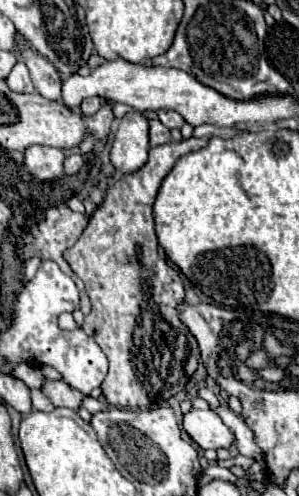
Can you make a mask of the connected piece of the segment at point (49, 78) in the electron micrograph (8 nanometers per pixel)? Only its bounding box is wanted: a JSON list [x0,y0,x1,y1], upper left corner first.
[16,34,62,104]

